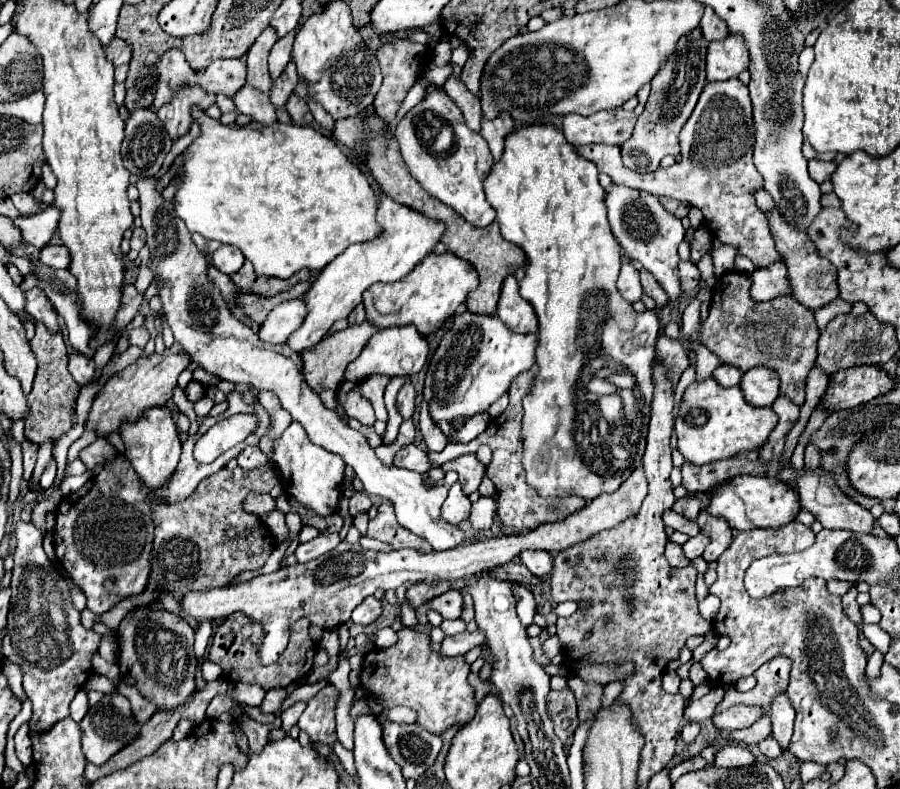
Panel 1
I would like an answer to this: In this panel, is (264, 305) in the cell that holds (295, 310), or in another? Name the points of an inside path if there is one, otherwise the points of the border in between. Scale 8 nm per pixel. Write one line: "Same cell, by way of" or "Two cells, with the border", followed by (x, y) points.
Two cells, with the border (257, 327), (262, 325), (266, 316), (272, 311), (272, 308), (275, 308), (278, 304), (303, 297)

